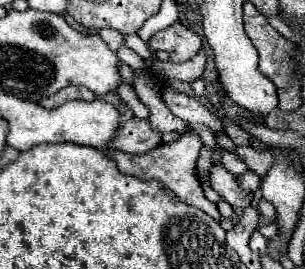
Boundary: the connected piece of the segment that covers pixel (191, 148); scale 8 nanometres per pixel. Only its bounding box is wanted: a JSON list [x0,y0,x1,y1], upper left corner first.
[103,132,221,220]

